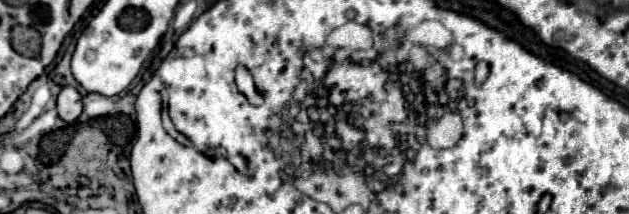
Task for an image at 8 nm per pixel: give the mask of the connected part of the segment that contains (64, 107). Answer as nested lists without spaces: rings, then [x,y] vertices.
[[[65,86],[57,96],[57,112],[65,122],[75,122],[83,112],[83,100],[77,88]]]

